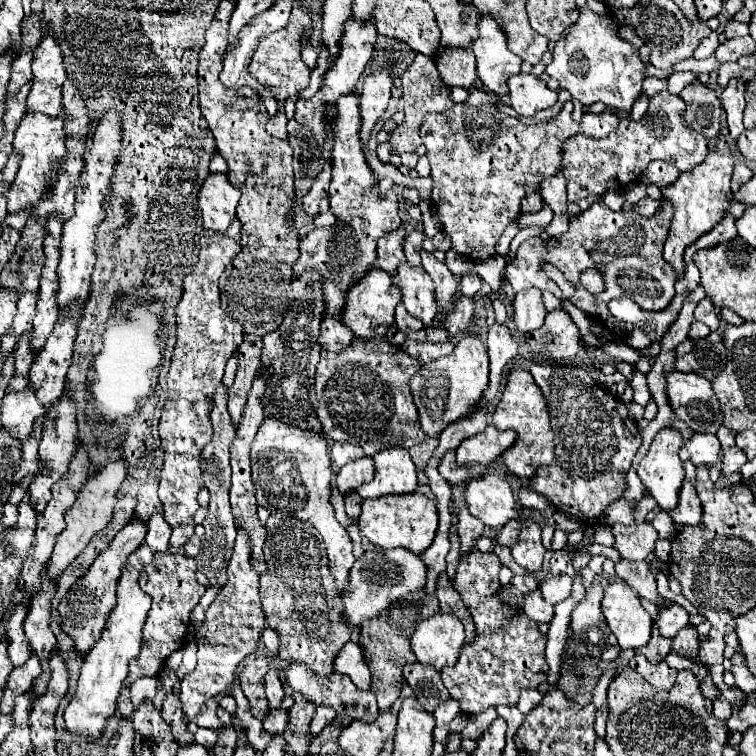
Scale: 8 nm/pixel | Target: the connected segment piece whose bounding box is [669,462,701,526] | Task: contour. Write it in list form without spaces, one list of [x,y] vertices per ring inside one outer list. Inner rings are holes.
[[[685,462],[685,480],[681,486],[681,496],[677,508],[669,512],[675,524],[685,524],[685,526],[697,526],[701,522],[701,500],[695,492],[695,468],[693,464]]]

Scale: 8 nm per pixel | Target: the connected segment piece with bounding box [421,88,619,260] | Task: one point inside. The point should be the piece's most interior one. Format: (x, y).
(483, 162)

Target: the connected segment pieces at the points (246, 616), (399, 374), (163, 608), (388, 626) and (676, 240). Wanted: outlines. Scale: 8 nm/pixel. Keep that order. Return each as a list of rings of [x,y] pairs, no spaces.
[[[237,524],[237,540],[233,548],[233,556],[227,566],[227,582],[223,590],[217,594],[213,604],[207,608],[207,618],[203,626],[197,630],[197,646],[199,646],[199,660],[197,668],[187,674],[181,682],[181,704],[183,712],[189,720],[193,720],[199,708],[219,694],[225,694],[235,682],[237,666],[255,652],[257,642],[265,626],[265,614],[261,614],[261,600],[259,600],[259,574],[253,572],[251,564],[251,548],[249,538],[243,528]]]
[[[387,338],[379,340],[353,340],[341,352],[321,350],[321,360],[315,372],[317,392],[317,418],[325,436],[341,442],[359,444],[367,456],[379,450],[401,446],[411,452],[417,466],[419,484],[427,484],[425,468],[437,448],[437,438],[425,436],[419,426],[417,408],[409,390],[411,376],[421,368],[421,362],[409,356],[401,346],[391,344]]]
[[[155,552],[153,562],[143,568],[139,586],[143,592],[147,592],[153,598],[153,606],[149,610],[149,616],[143,626],[143,646],[137,658],[129,662],[129,676],[123,682],[127,688],[143,676],[157,676],[163,670],[163,662],[183,646],[187,628],[189,628],[189,616],[191,610],[199,604],[201,596],[205,594],[205,586],[201,586],[195,578],[197,562],[195,558],[189,558],[185,554],[175,552]]]
[[[423,590],[409,592],[401,596],[399,600],[393,600],[389,608],[381,610],[377,618],[365,620],[361,624],[361,648],[367,660],[367,666],[371,670],[371,692],[377,696],[379,710],[391,708],[393,702],[399,698],[401,688],[403,688],[403,666],[407,664],[407,656],[411,656],[411,662],[415,660],[413,650],[411,650],[411,634],[415,632],[417,624],[423,622],[429,616],[435,616],[439,612],[439,602],[435,594],[427,594]]]
[[[719,134],[717,136],[717,146],[715,150],[705,158],[703,164],[699,164],[695,170],[685,172],[677,178],[675,184],[667,186],[663,192],[663,198],[671,202],[673,206],[673,220],[671,220],[671,230],[663,246],[663,258],[673,266],[679,278],[683,278],[685,272],[685,262],[683,262],[683,250],[691,246],[699,236],[715,228],[721,218],[725,216],[729,204],[731,204],[731,172],[733,172],[733,154],[725,142],[725,138]]]

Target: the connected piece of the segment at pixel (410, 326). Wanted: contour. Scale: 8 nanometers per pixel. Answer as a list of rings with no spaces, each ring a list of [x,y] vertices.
[[[399,304],[397,310],[395,310],[395,324],[397,324],[397,328],[399,328],[401,332],[407,332],[407,330],[421,330],[421,328],[423,328],[423,322],[417,320],[415,316],[411,316],[411,314],[405,310],[403,304]]]

